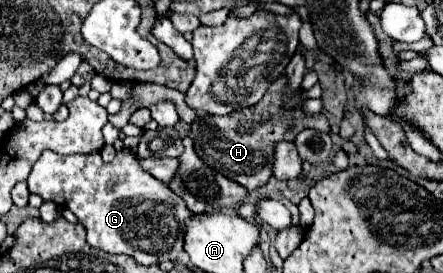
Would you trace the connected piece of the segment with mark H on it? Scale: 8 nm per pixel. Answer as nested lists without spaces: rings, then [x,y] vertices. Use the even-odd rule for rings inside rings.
[[[278,78],[270,90],[264,94],[258,106],[250,106],[246,110],[236,110],[226,116],[204,116],[192,124],[192,140],[198,156],[216,172],[226,178],[238,182],[246,190],[254,190],[264,186],[272,176],[274,162],[274,146],[282,140],[294,140],[302,130],[314,128],[320,132],[330,132],[328,120],[322,114],[306,116],[298,108],[286,110],[282,108],[282,94],[286,88],[286,78]]]

